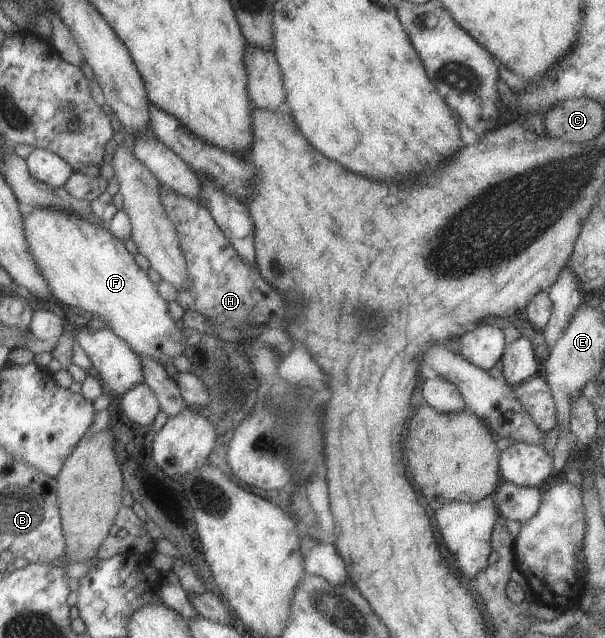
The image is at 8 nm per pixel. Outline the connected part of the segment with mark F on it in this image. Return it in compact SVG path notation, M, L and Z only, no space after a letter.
M35 206L22 210L22 231L29 256L57 303L63 303L69 309L77 307L91 313L101 326L125 341L137 356L151 357L164 365L165 362L171 363L175 356L184 351L186 344L182 331L171 319L156 285L135 264L134 257L125 250L124 242L116 239L106 228L82 219L78 214Z

